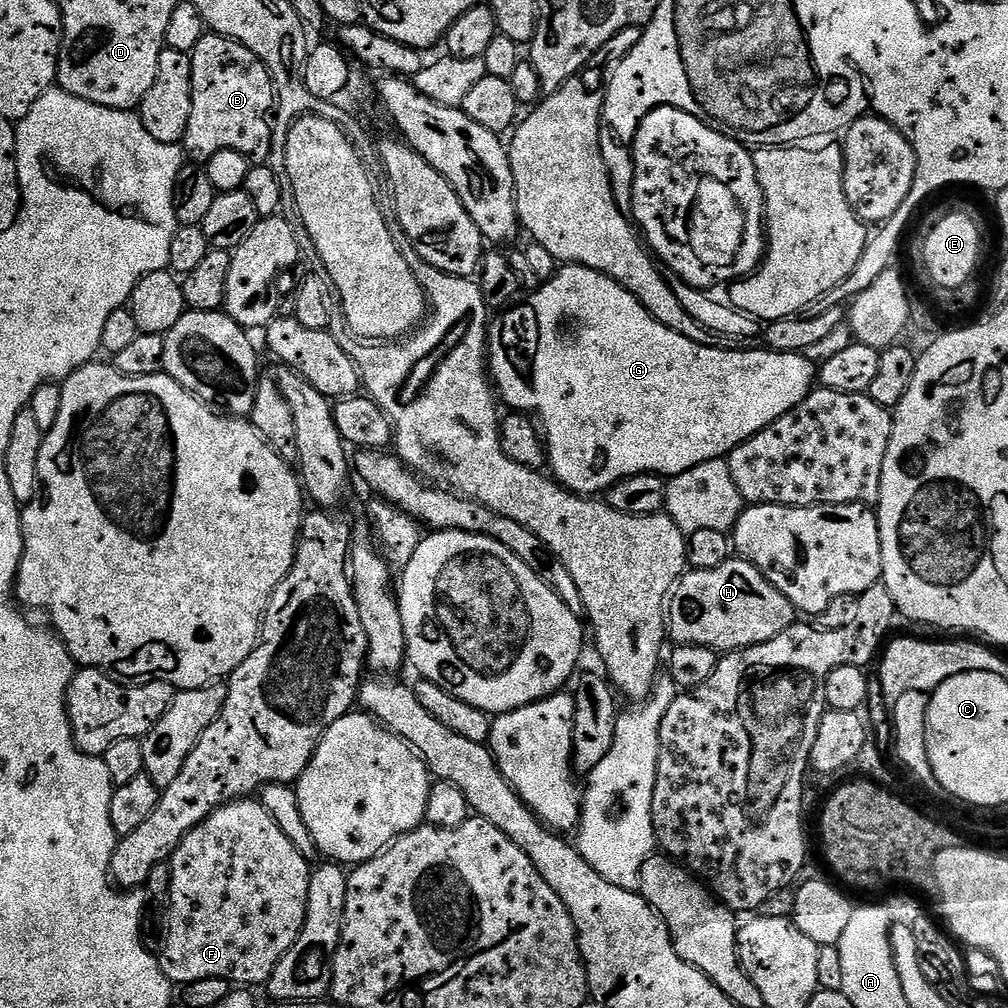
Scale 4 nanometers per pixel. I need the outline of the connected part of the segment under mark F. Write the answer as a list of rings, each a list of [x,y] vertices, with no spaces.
[[[245,798],[224,804],[218,810],[211,812],[201,824],[194,826],[194,830],[190,830],[184,835],[182,842],[176,847],[176,853],[171,858],[170,867],[172,877],[170,878],[170,894],[166,901],[168,937],[164,940],[164,949],[158,952],[160,968],[166,974],[166,978],[176,986],[198,982],[198,978],[222,978],[232,986],[267,985],[278,966],[278,962],[286,954],[286,950],[290,950],[290,946],[294,946],[294,942],[302,930],[306,918],[308,895],[310,894],[310,878],[314,871],[309,860],[302,854],[298,854],[294,842],[290,842],[290,838],[286,838],[286,834],[282,834],[278,822],[274,822],[274,818],[270,818],[270,814],[266,814],[266,810],[260,804],[259,799]]]

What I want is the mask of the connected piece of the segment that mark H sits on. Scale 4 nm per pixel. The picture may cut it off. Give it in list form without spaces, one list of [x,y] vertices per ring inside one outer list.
[[[743,558],[727,560],[718,570],[688,570],[680,577],[670,593],[666,604],[666,636],[673,645],[702,646],[712,648],[717,654],[736,652],[739,648],[758,646],[762,642],[770,642],[770,638],[778,638],[782,630],[797,623],[796,608],[758,569]]]

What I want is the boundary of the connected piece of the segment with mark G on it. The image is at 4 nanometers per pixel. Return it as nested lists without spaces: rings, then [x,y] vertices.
[[[580,264],[563,265],[549,280],[543,281],[535,292],[528,293],[526,298],[521,299],[515,306],[509,307],[506,315],[508,317],[505,318],[504,324],[500,320],[493,319],[488,329],[486,364],[490,369],[491,379],[500,380],[498,396],[503,403],[505,400],[509,404],[507,406],[509,409],[531,414],[538,421],[542,429],[542,439],[546,445],[546,464],[549,469],[552,467],[551,475],[557,484],[568,489],[569,492],[575,492],[578,496],[599,497],[627,476],[655,472],[658,476],[671,478],[702,462],[723,460],[738,445],[746,443],[751,436],[766,430],[766,426],[782,418],[782,414],[794,410],[794,406],[801,404],[814,390],[814,385],[818,380],[817,365],[815,363],[812,365],[808,361],[809,357],[799,352],[773,352],[771,350],[723,352],[720,348],[690,342],[690,338],[662,326],[662,322],[655,320],[641,306],[638,298],[634,298],[630,290],[614,282],[614,278],[598,270],[584,268]]]

